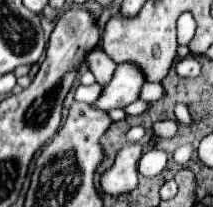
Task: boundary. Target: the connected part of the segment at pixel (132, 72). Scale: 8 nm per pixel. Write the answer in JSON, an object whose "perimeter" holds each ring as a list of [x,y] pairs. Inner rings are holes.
{"perimeter":[[[121,63],[111,83],[103,87],[101,97],[93,105],[103,111],[111,111],[117,107],[125,109],[129,103],[139,99],[145,81],[145,73],[141,71],[141,67],[137,67],[137,63]]]}

